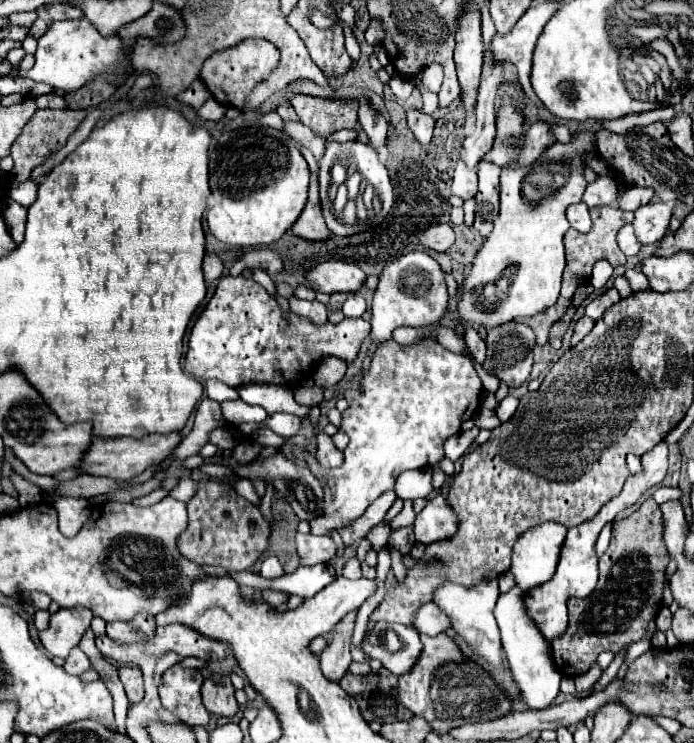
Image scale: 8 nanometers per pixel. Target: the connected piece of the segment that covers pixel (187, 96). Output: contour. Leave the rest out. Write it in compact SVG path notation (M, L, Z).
M197 79L186 89L186 91L182 92L178 95L178 99L182 104L186 104L198 110L210 97L212 94L204 85L202 80Z

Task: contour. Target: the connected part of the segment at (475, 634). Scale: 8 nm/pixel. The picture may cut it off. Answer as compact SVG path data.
M484 579L472 589L466 589L462 585L448 581L448 583L444 583L444 587L440 587L436 591L436 597L434 597L434 603L448 617L452 617L452 627L456 629L456 633L472 645L474 655L480 655L488 663L494 663L494 665L500 665L502 655L504 655L504 649L502 649L502 643L500 643L500 631L498 631L498 625L496 625L496 619L494 619L494 605L496 605L498 593L500 591L498 591L496 579Z

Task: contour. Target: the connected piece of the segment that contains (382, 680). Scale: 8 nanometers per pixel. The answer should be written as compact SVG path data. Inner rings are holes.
M384 667L364 677L346 673L340 679L340 687L358 701L360 713L368 723L392 723L414 717L412 711L398 703L398 677Z

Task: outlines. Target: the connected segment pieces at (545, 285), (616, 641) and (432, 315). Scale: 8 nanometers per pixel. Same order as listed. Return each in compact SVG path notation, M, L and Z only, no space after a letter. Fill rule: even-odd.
M580 129L572 135L572 141L554 143L532 165L502 171L500 215L460 289L460 317L492 329L516 317L542 313L556 303L566 263L562 237L570 227L566 223L566 207L582 201L588 185L584 179L584 157L596 153L594 135L594 131Z
M646 499L638 511L626 519L614 521L612 527L618 527L612 529L618 533L612 533L608 551L600 557L600 579L594 593L584 599L568 600L566 633L550 643L554 663L566 677L586 673L602 651L618 653L622 647L640 641L662 603L662 591L666 587L664 573L670 555L666 551L666 543L662 543L662 511L658 503L654 499Z
M412 251L382 269L372 299L372 337L388 341L396 327L436 325L448 315L448 291L438 261L424 251Z

